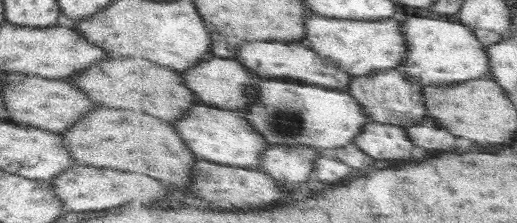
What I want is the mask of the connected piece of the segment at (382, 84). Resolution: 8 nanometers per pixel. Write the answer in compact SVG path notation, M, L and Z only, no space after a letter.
M399 68L381 71L375 75L355 77L349 88L349 91L365 105L366 112L369 112L373 121L407 128L420 125L429 114L424 90L422 84L410 80Z

